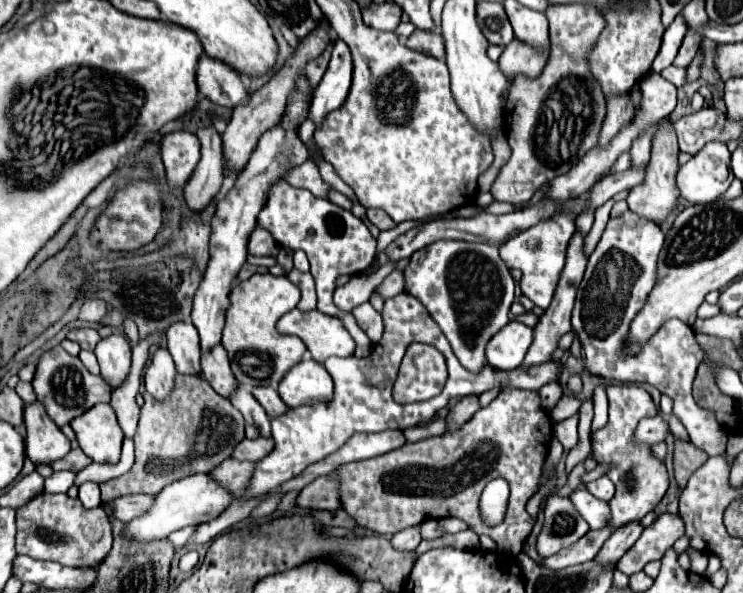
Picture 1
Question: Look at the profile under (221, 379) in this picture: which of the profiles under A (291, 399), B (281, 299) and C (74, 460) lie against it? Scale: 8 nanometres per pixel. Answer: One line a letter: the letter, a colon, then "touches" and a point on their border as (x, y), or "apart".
A: apart
B: touches (224, 349)
C: apart

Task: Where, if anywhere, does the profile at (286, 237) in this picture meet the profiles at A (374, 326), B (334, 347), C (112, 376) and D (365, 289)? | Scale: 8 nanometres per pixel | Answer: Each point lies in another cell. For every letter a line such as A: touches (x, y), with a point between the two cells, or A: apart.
A: touches (362, 329)
B: touches (343, 325)
C: apart
D: touches (336, 305)

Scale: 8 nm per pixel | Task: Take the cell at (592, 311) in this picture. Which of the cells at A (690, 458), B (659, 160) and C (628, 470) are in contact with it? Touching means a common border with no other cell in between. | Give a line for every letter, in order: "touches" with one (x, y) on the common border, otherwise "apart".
A: touches (699, 447)
B: touches (645, 218)
C: touches (623, 384)

